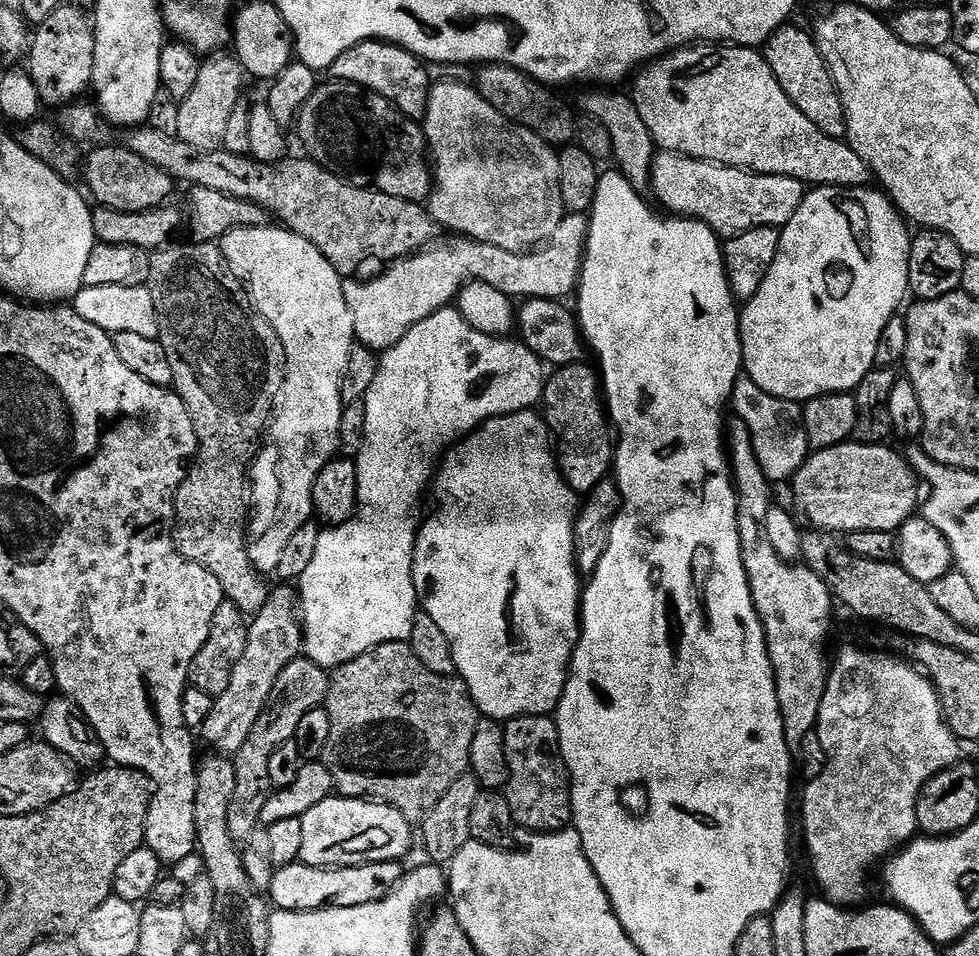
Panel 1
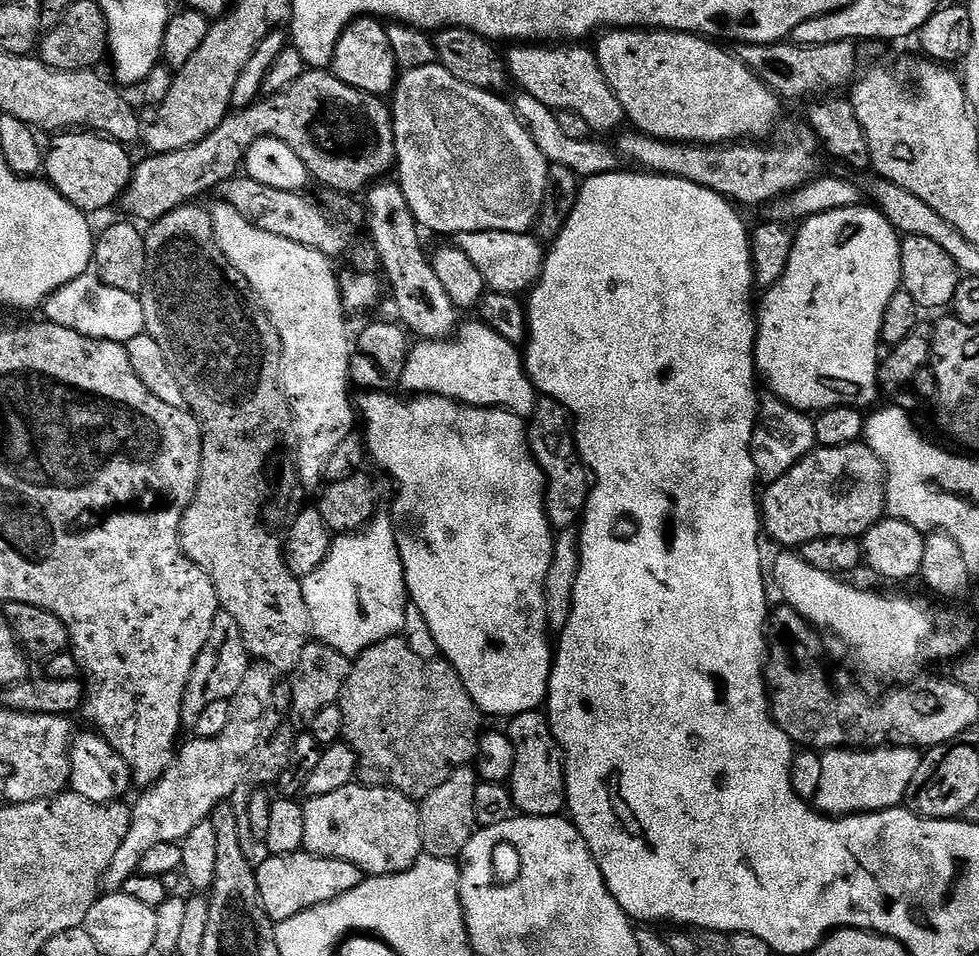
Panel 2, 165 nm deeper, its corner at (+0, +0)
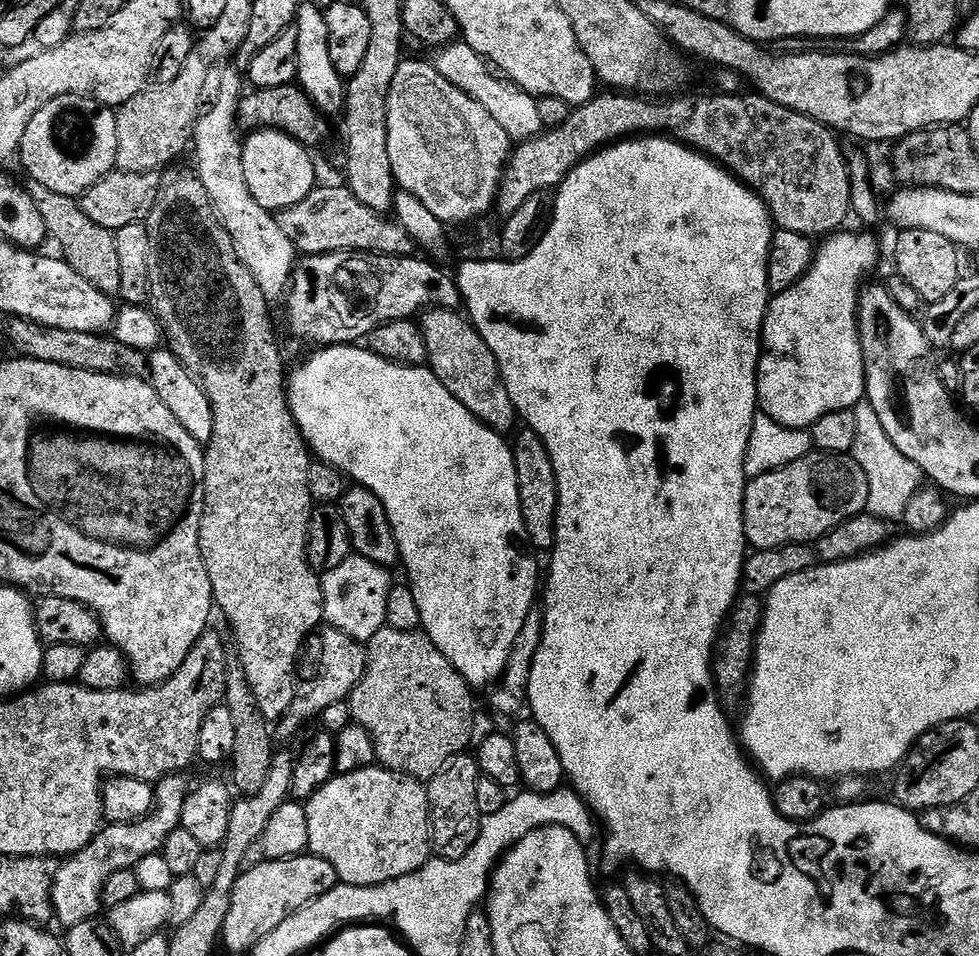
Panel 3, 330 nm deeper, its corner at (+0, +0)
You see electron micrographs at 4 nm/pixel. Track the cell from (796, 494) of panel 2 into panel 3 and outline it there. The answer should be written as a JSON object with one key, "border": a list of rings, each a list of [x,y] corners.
{"border":[[[819,450],[809,451],[798,462],[794,462],[789,468],[779,468],[773,472],[767,472],[761,476],[753,476],[749,479],[748,488],[744,491],[744,533],[748,539],[749,545],[753,549],[762,548],[781,548],[787,544],[806,544],[811,545],[813,542],[821,540],[830,530],[834,530],[838,526],[842,526],[842,522],[846,522],[850,518],[861,515],[868,507],[868,499],[870,498],[870,484],[867,482],[866,471],[862,470],[862,466],[858,464],[851,454],[841,454],[839,452],[822,452]]]}

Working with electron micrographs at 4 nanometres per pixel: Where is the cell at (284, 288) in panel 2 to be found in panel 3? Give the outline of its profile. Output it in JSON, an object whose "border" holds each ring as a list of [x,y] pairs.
{"border":[[[224,84],[216,96],[216,105],[212,109],[209,107],[201,115],[194,137],[194,172],[199,176],[202,186],[206,186],[206,194],[210,194],[210,202],[216,207],[220,221],[226,226],[238,258],[248,267],[250,274],[254,274],[254,282],[258,282],[262,294],[269,301],[276,302],[279,296],[281,299],[287,293],[292,283],[298,253],[292,240],[286,238],[286,230],[278,226],[275,215],[258,206],[254,194],[250,194],[250,186],[246,186],[246,169],[242,166],[244,146],[242,132],[238,127],[241,99],[242,92],[232,84]]]}

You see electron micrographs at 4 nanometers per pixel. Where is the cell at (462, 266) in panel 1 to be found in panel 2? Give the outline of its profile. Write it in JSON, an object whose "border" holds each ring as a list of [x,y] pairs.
{"border":[[[460,232],[454,237],[454,247],[462,250],[462,254],[466,254],[466,258],[478,266],[485,285],[494,292],[527,293],[544,269],[545,245],[528,232]]]}

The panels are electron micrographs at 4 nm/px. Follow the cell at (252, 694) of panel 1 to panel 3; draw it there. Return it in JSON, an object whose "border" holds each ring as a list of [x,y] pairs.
{"border":[[[187,775],[167,776],[155,785],[156,803],[147,816],[132,824],[108,824],[101,827],[94,839],[82,850],[67,857],[57,867],[52,880],[52,911],[55,919],[64,923],[65,929],[78,926],[78,922],[97,919],[102,912],[102,890],[106,880],[118,870],[133,870],[148,855],[159,853],[164,840],[175,828],[180,827],[182,806],[190,791]]]}

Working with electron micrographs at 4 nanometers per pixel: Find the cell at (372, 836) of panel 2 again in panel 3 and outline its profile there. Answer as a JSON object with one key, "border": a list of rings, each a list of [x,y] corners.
{"border":[[[373,766],[341,772],[332,777],[318,794],[314,794],[304,804],[306,822],[310,826],[308,852],[318,858],[326,858],[334,866],[339,883],[350,886],[378,886],[391,880],[414,874],[433,859],[432,834],[428,819],[428,790],[421,781],[401,772]]]}

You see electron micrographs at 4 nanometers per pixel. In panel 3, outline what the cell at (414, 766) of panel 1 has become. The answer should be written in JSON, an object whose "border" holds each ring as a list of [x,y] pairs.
{"border":[[[385,626],[378,630],[378,634],[374,634],[374,638],[366,641],[366,647],[368,650],[368,669],[364,671],[363,678],[360,679],[358,686],[347,699],[353,721],[361,724],[366,730],[366,734],[370,734],[370,738],[374,738],[374,750],[379,767],[388,768],[392,772],[401,772],[403,776],[410,776],[421,782],[433,780],[453,758],[469,751],[468,743],[472,740],[472,723],[476,720],[476,704],[472,701],[472,695],[474,695],[472,685],[464,681],[462,674],[458,674],[458,670],[454,670],[454,666],[448,661],[446,654],[442,654],[442,650],[438,650],[438,646],[434,646],[428,635],[422,630],[403,632]]]}

